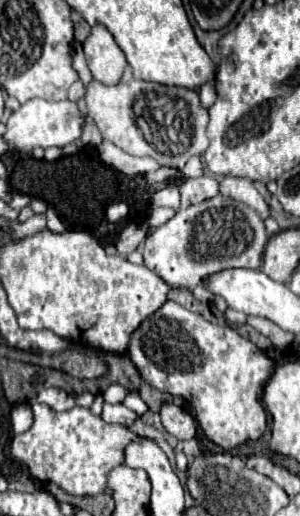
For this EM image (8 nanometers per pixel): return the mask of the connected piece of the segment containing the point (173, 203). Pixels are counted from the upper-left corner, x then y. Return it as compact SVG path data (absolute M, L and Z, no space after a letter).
M168 184L162 190L152 194L152 204L158 207L174 208L178 210L180 206L180 192L178 192L178 184Z

